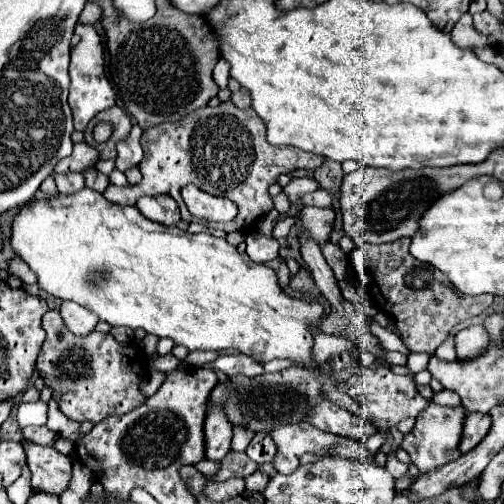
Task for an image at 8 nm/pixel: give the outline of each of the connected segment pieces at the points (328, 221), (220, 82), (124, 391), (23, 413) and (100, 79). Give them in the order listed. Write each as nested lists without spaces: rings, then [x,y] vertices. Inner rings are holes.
[[[303,207],[301,209],[301,229],[305,231],[307,239],[313,239],[317,245],[323,245],[329,241],[329,235],[333,231],[335,213],[333,209],[319,209],[319,207]]]
[[[220,58],[216,67],[213,70],[213,79],[219,88],[225,88],[228,86],[228,80],[230,78],[230,65],[225,59]]]
[[[47,311],[43,327],[47,337],[37,357],[37,373],[53,389],[59,409],[69,419],[99,423],[109,415],[129,413],[145,403],[147,397],[141,391],[141,381],[147,375],[147,357],[135,343],[119,343],[111,333],[99,331],[79,337],[67,331],[59,311]]]
[[[43,401],[21,403],[17,411],[17,421],[21,429],[30,425],[45,425],[45,421],[47,421],[47,405]]]
[[[79,25],[77,29],[81,41],[71,47],[71,65],[69,65],[69,77],[71,77],[71,89],[69,89],[69,105],[73,111],[75,129],[83,131],[87,123],[103,109],[116,103],[116,91],[111,82],[105,77],[105,59],[103,59],[103,47],[97,31],[91,25]]]

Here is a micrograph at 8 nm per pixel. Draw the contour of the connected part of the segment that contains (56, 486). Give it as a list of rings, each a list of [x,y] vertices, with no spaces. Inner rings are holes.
[[[27,439],[21,441],[29,459],[31,489],[61,495],[71,481],[71,459],[59,453],[55,447],[43,447]]]

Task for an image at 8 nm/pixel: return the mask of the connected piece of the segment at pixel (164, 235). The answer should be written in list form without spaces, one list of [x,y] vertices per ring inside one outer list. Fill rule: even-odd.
[[[89,187],[77,191],[77,193],[57,193],[53,197],[47,199],[39,199],[39,201],[29,201],[25,207],[21,207],[21,211],[15,215],[15,219],[11,221],[11,247],[13,251],[31,267],[31,271],[37,275],[37,283],[43,291],[47,291],[53,297],[59,299],[69,299],[75,301],[79,305],[83,305],[85,309],[93,311],[101,321],[107,321],[113,327],[131,327],[131,329],[145,329],[147,333],[153,333],[157,337],[169,337],[173,339],[177,345],[187,347],[189,351],[227,351],[227,349],[237,349],[249,357],[253,357],[259,363],[267,363],[271,359],[293,359],[297,363],[301,363],[303,367],[321,367],[323,371],[329,369],[329,363],[315,363],[311,357],[311,345],[313,345],[313,335],[307,327],[307,323],[319,325],[319,317],[323,313],[321,303],[317,301],[305,301],[305,299],[293,299],[289,295],[285,295],[277,283],[275,271],[269,269],[267,265],[257,265],[253,263],[245,253],[239,253],[235,247],[231,247],[225,239],[217,239],[211,237],[209,233],[189,233],[183,231],[179,227],[163,227],[155,221],[149,221],[145,215],[141,215],[141,211],[137,207],[119,207],[109,203],[99,191],[93,191]]]

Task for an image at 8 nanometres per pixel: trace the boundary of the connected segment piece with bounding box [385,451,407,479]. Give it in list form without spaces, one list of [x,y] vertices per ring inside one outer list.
[[[393,451],[387,453],[387,465],[385,467],[387,467],[387,471],[391,471],[391,475],[395,475],[395,479],[399,479],[401,475],[407,473],[407,465],[401,463]]]

